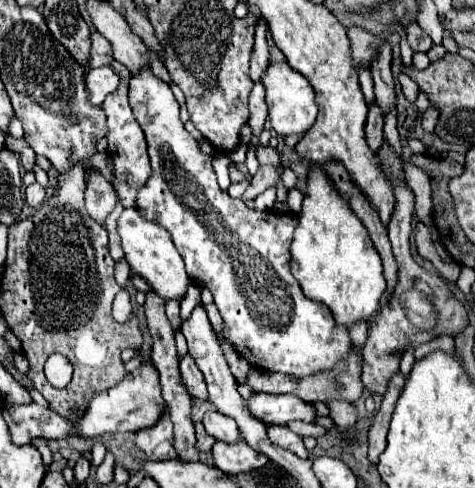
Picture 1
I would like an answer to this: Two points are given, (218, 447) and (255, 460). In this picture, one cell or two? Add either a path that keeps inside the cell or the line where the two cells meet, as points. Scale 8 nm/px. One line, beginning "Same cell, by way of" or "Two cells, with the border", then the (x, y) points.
Same cell, by way of (229, 466), (246, 463)

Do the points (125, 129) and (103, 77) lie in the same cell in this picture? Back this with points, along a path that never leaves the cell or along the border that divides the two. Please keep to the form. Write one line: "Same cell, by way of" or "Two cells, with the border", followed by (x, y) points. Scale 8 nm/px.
Two cells, with the border (102, 105), (105, 101), (105, 98), (109, 94), (112, 94), (120, 86), (120, 74), (116, 73), (115, 69), (112, 69), (112, 66), (110, 65)

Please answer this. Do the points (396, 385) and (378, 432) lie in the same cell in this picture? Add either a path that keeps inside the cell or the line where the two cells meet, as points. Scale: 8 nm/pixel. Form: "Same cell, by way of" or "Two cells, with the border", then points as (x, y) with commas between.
Same cell, by way of (386, 409)

